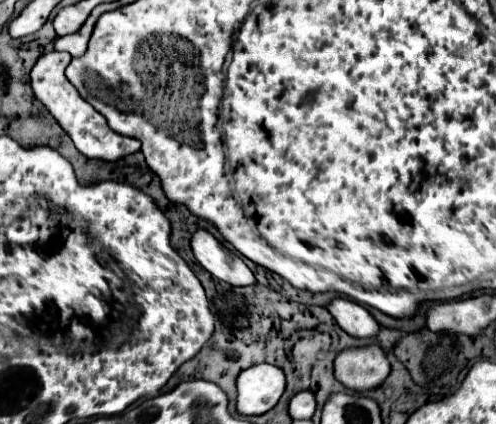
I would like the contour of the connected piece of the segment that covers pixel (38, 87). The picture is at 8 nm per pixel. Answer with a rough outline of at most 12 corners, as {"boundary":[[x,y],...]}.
{"boundary":[[71,55],[31,69],[35,97],[91,159],[117,161],[141,143],[115,133],[69,83]]}

